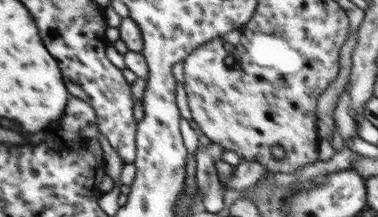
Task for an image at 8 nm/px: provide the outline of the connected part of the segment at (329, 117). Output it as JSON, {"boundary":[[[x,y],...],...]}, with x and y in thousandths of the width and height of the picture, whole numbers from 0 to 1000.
{"boundary":[[[942,152],[923,157],[899,230],[899,323],[889,369],[844,438],[839,498],[836,594],[841,636],[878,645],[878,618],[889,590],[884,525],[892,479],[897,479],[899,433],[913,415],[931,313],[931,240],[944,221]]]}

